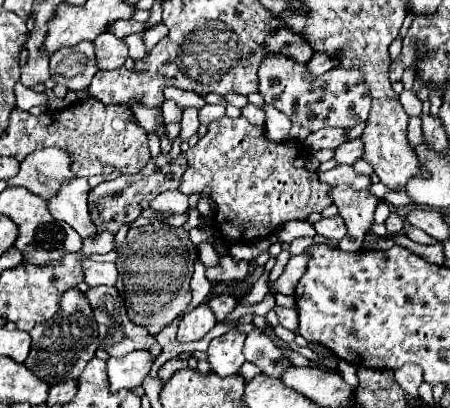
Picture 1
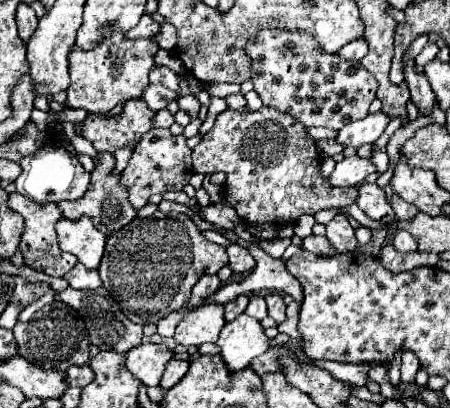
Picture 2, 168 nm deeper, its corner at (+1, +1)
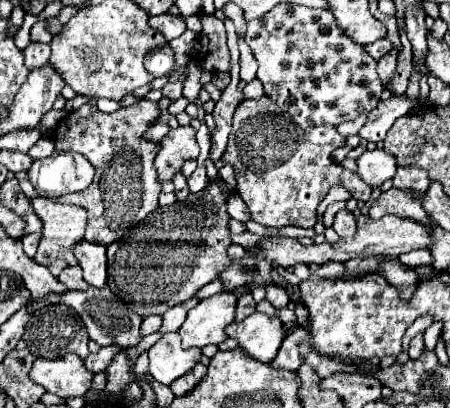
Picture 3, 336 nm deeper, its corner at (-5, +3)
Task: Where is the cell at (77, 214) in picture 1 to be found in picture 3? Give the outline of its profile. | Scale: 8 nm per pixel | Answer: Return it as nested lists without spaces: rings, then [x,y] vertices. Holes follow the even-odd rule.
[[[79,242],[75,246],[75,256],[79,260],[79,266],[83,270],[83,278],[89,286],[105,288],[107,286],[107,258],[105,258],[105,246],[91,244],[91,242]]]

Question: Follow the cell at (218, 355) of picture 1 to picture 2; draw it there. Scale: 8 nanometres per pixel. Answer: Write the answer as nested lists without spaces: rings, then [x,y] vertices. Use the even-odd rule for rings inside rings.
[[[241,314],[233,322],[227,322],[215,342],[221,348],[221,358],[231,372],[243,370],[253,358],[269,348],[269,338],[265,336],[259,320]]]

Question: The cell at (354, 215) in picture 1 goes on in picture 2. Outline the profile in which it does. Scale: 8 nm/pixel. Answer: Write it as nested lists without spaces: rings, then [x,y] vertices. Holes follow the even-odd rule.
[[[359,184],[357,186],[359,196],[355,200],[355,204],[373,220],[379,222],[391,222],[391,218],[395,218],[391,206],[385,202],[385,192],[377,186],[377,184]]]

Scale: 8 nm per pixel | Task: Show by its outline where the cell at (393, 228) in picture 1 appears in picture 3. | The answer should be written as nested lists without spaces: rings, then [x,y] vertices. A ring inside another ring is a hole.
[[[427,248],[423,250],[415,250],[415,252],[407,252],[407,254],[401,254],[399,260],[411,268],[417,268],[417,266],[431,266],[433,264],[433,258],[431,258],[431,252]]]

